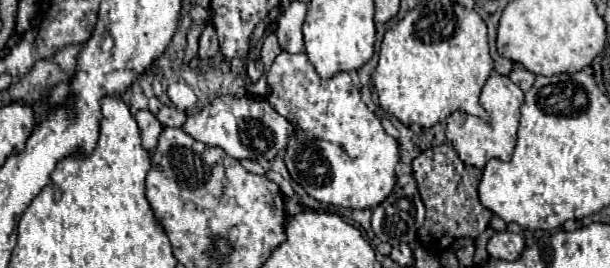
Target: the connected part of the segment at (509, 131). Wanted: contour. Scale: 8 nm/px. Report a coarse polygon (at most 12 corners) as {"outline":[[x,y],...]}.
{"outline":[[492,72],[480,94],[486,118],[448,116],[460,160],[510,162],[524,92]]}

